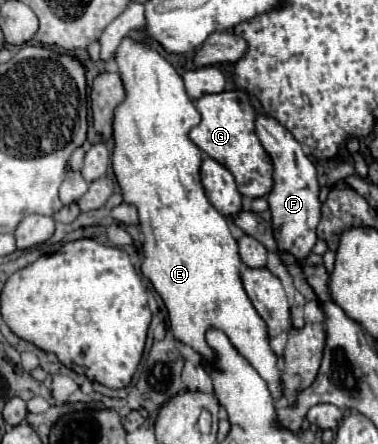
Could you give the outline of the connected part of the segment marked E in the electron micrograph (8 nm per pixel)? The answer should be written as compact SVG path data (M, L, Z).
M123 39L117 47L115 61L121 71L121 79L127 91L127 99L115 109L115 123L113 123L113 171L117 177L117 183L123 193L123 201L131 203L139 209L139 227L145 235L143 241L143 253L145 261L141 265L143 275L153 283L155 291L161 295L169 319L171 319L171 331L173 337L189 347L193 347L207 363L215 363L215 351L207 345L205 333L209 329L221 329L233 347L253 365L253 369L267 381L267 387L275 401L283 397L283 385L281 377L283 373L277 367L279 355L269 345L269 333L265 321L255 311L251 299L247 297L239 267L241 257L237 251L237 241L233 239L227 219L213 209L213 205L207 201L199 167L203 153L201 149L189 139L189 131L201 121L199 111L195 109L195 103L187 97L183 79L177 75L171 63L167 63L155 49L135 43L131 39Z

